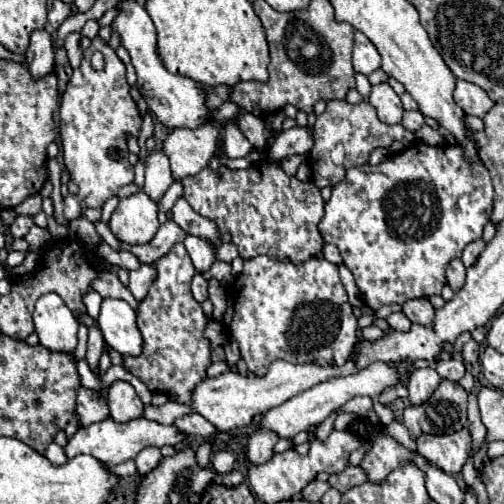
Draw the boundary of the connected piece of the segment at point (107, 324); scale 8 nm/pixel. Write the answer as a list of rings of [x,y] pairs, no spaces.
[[[104,299],[98,327],[104,335],[104,341],[122,357],[136,357],[142,353],[144,341],[140,329],[136,327],[136,313],[126,301]]]

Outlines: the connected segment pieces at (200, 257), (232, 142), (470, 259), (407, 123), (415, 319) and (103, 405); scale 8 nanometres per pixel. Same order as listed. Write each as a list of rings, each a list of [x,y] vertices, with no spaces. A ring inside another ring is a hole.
[[[186,235],[184,247],[186,247],[197,272],[206,273],[214,265],[216,247],[214,247],[212,241],[206,241],[206,239],[194,237],[194,235]]]
[[[228,123],[224,127],[224,143],[226,143],[226,155],[230,159],[246,157],[252,151],[252,143],[242,135],[242,131],[236,127],[236,123]]]
[[[478,239],[478,241],[472,241],[470,245],[466,245],[466,249],[464,249],[464,253],[462,253],[462,263],[466,265],[466,267],[472,267],[472,263],[476,263],[476,259],[478,259],[478,255],[484,251],[484,241],[482,239]]]
[[[404,111],[404,119],[402,119],[402,127],[408,131],[418,131],[424,125],[424,115],[420,111]]]
[[[412,299],[412,301],[404,303],[402,307],[404,307],[404,315],[412,323],[420,323],[420,325],[432,327],[432,323],[434,323],[434,307],[430,305],[430,301],[426,301],[426,299]]]
[[[80,387],[76,405],[78,405],[76,407],[76,415],[78,415],[78,419],[80,419],[80,423],[84,427],[88,427],[92,423],[98,423],[98,421],[104,421],[104,419],[110,417],[106,397],[102,393],[98,393],[98,391]]]

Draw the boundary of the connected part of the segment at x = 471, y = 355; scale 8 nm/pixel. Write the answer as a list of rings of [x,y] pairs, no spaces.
[[[470,339],[470,341],[464,345],[464,349],[462,349],[464,361],[466,361],[466,363],[476,363],[476,361],[478,361],[478,351],[480,351],[478,343],[476,343],[474,339]]]

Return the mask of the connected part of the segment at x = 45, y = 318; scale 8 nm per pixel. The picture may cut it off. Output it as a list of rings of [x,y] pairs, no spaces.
[[[56,293],[42,295],[36,301],[32,317],[42,347],[56,353],[74,353],[80,323]]]

